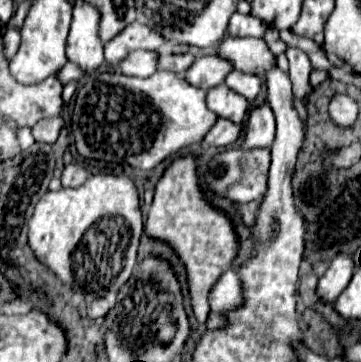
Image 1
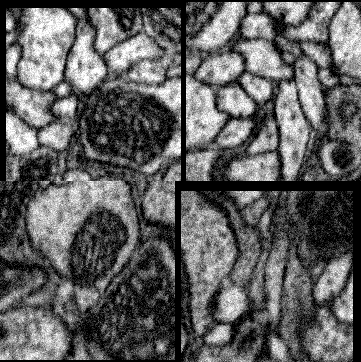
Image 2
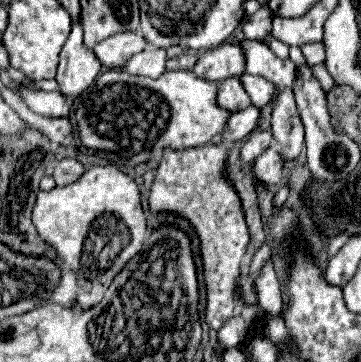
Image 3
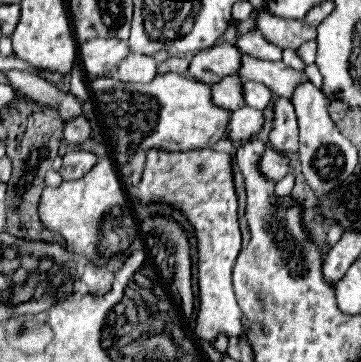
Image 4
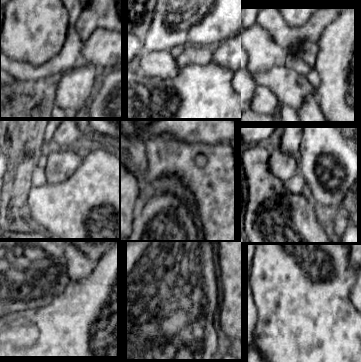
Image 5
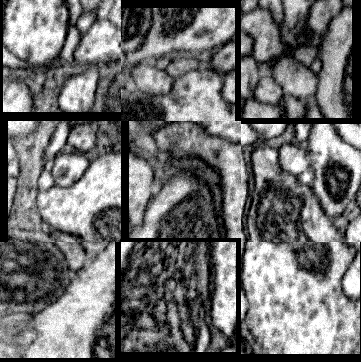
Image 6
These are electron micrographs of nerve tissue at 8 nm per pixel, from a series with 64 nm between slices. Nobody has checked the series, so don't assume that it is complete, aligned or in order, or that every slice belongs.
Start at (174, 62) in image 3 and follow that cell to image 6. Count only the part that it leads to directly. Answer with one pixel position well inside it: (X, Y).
(179, 68)

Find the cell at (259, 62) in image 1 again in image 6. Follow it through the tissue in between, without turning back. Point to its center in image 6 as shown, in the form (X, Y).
(298, 81)

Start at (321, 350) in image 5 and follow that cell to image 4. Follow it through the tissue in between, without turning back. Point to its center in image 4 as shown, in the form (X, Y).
(291, 314)

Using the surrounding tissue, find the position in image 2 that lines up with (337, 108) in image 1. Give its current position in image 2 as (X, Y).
(342, 109)

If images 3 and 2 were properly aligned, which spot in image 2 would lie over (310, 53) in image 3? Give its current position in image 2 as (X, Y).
(315, 54)

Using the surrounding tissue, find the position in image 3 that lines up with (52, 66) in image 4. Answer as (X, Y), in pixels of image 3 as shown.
(38, 72)

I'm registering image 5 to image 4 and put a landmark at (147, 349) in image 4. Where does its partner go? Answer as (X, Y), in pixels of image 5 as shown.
(141, 351)

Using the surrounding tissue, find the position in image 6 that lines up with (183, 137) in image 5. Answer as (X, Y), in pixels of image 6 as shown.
(198, 135)

